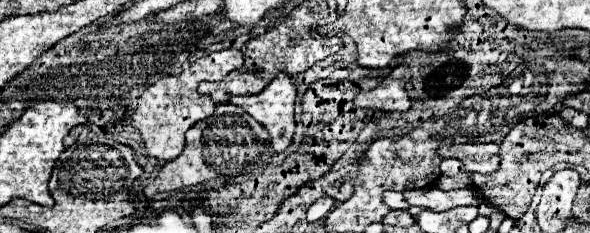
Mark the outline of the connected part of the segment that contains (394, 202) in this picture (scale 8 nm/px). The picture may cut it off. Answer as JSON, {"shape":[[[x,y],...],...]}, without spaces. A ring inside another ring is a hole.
{"shape":[[[384,192],[384,202],[392,208],[392,210],[408,210],[408,202],[402,196],[402,192]]]}

